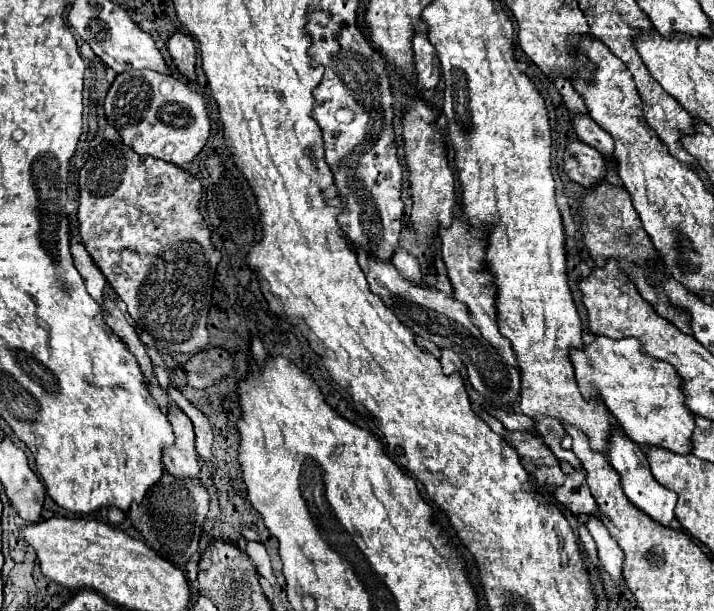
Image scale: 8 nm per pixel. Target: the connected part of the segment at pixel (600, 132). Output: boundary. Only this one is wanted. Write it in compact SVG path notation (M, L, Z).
M577 116L571 122L573 122L573 128L575 128L581 142L585 142L585 144L593 146L595 150L599 150L607 160L615 162L615 166L617 166L617 160L615 160L615 154L613 154L615 142L603 128L599 128L589 116Z

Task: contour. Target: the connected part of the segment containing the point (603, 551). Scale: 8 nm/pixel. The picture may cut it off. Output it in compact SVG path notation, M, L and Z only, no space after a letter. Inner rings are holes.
M591 516L591 520L585 524L589 534L595 538L597 542L597 552L599 552L599 560L603 564L603 568L611 574L611 578L617 584L623 584L623 574L621 574L621 566L623 566L623 552L619 548L619 544L611 538L609 530L605 528L605 524L597 518Z

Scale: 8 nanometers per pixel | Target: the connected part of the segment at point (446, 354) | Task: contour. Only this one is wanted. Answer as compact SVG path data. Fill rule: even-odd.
M443 348L443 350L441 350L441 358L439 358L439 362L441 362L445 374L459 372L459 368L463 366L461 360L459 360L459 356L457 356L453 350L449 350L449 348Z

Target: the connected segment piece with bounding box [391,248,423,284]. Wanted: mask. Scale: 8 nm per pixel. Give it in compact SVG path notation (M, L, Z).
M395 248L395 254L393 254L393 260L391 260L391 262L395 264L395 268L397 268L405 278L409 278L409 280L413 280L413 282L417 282L417 284L423 282L421 266L419 266L417 258L415 258L413 254L409 254L407 250Z

